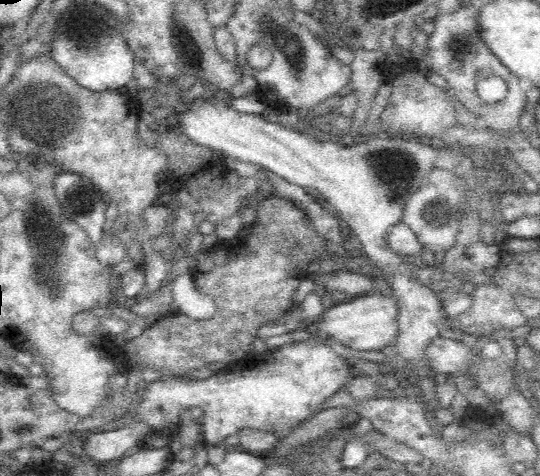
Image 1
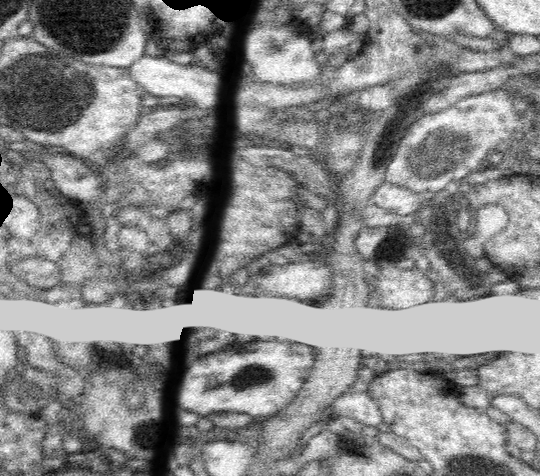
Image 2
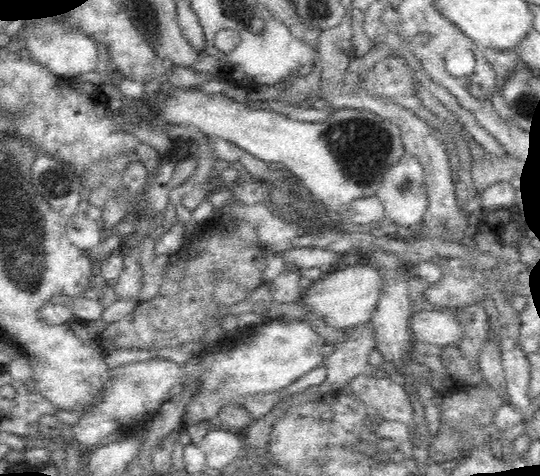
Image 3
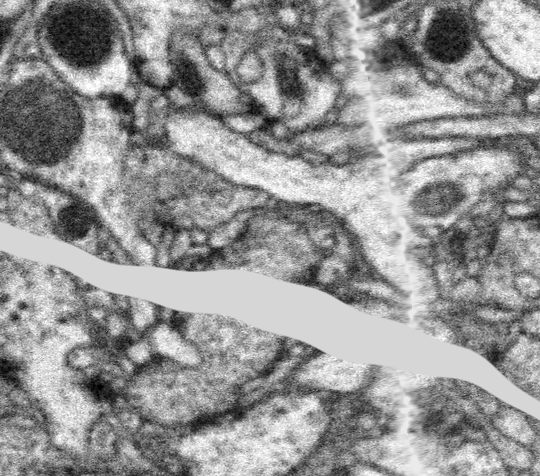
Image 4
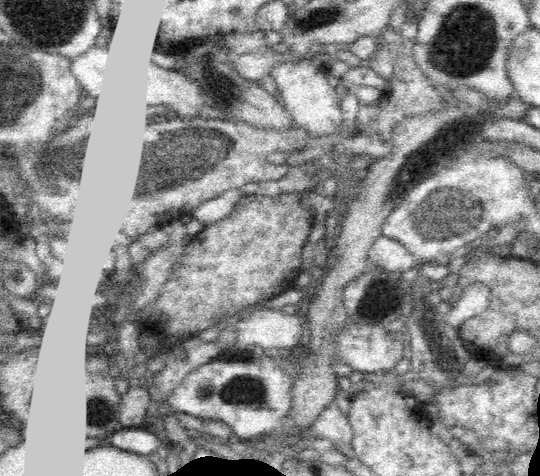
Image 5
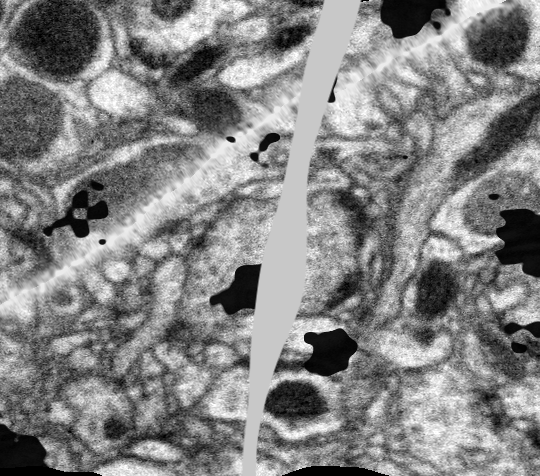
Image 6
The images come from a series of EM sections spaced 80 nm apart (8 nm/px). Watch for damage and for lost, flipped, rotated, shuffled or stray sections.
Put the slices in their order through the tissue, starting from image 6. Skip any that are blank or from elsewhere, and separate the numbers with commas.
6, 5, 2, 4, 1, 3

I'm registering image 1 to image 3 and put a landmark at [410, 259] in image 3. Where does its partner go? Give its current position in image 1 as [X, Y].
[435, 285]

